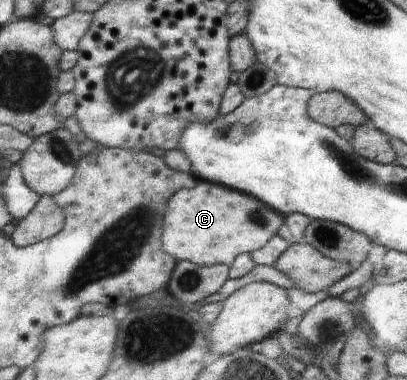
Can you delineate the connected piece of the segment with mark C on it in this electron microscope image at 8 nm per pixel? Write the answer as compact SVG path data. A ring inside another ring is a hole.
M198 180L194 189L179 189L167 201L161 242L163 250L177 262L186 260L196 265L224 264L230 267L240 254L251 254L257 249L263 248L272 237L277 235L278 228L284 223L284 220L283 214L268 207L255 197L224 185L213 184L208 180Z

